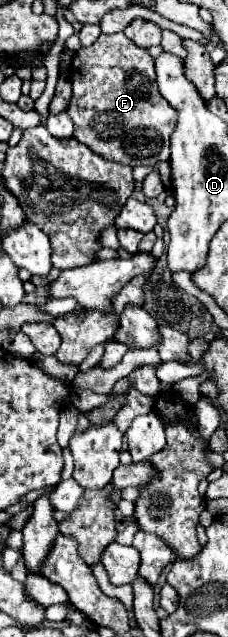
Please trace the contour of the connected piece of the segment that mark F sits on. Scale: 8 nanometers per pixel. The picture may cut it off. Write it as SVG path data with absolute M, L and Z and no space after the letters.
M123 32L101 34L91 46L75 52L71 68L73 98L67 108L69 118L75 124L75 138L85 146L91 146L97 154L113 162L129 166L155 166L161 160L169 160L169 136L177 124L177 112L161 98L155 82L155 62L147 50L135 46Z

